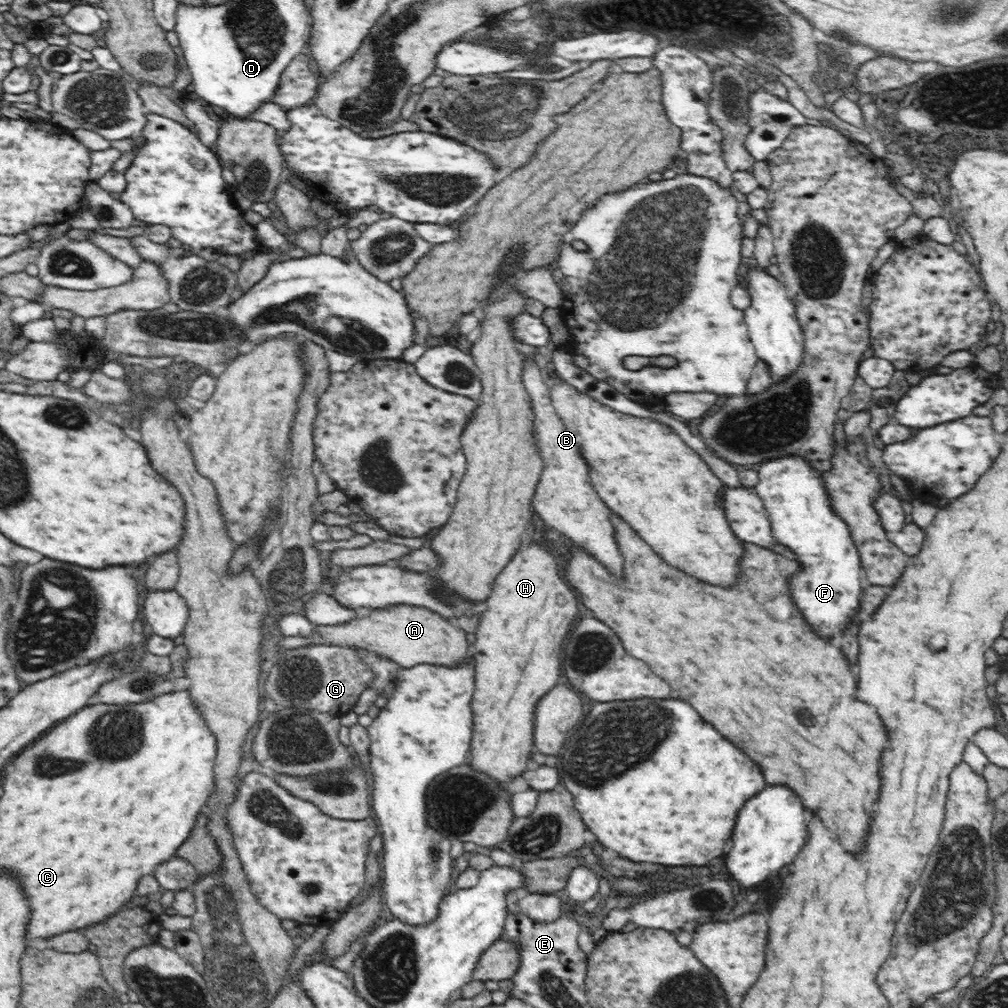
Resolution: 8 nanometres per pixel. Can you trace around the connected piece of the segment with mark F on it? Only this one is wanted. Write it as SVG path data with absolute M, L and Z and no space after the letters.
M797 455L774 460L764 460L757 473L759 480L753 490L758 493L763 500L766 512L768 513L768 519L770 519L770 525L772 526L771 533L778 543L788 546L788 548L790 548L797 556L795 560L799 564L799 569L789 576L789 593L792 594L792 600L794 600L794 604L802 610L806 622L814 628L814 632L820 634L822 638L832 640L832 638L836 638L836 634L842 634L842 632L846 630L846 626L848 626L848 622L850 622L850 616L852 616L858 608L861 608L861 596L863 591L862 586L860 586L860 574L862 574L861 558L858 549L852 540L850 529L848 529L848 525L846 525L846 523L844 523L844 521L842 521L842 519L840 519L840 517L832 510L829 494L821 479L821 472L812 468L810 464L805 461L804 457L798 457Z

